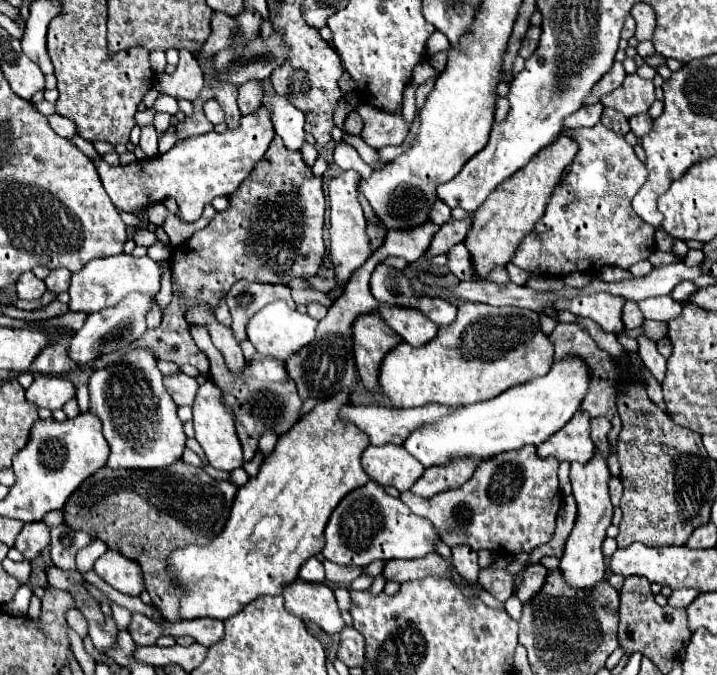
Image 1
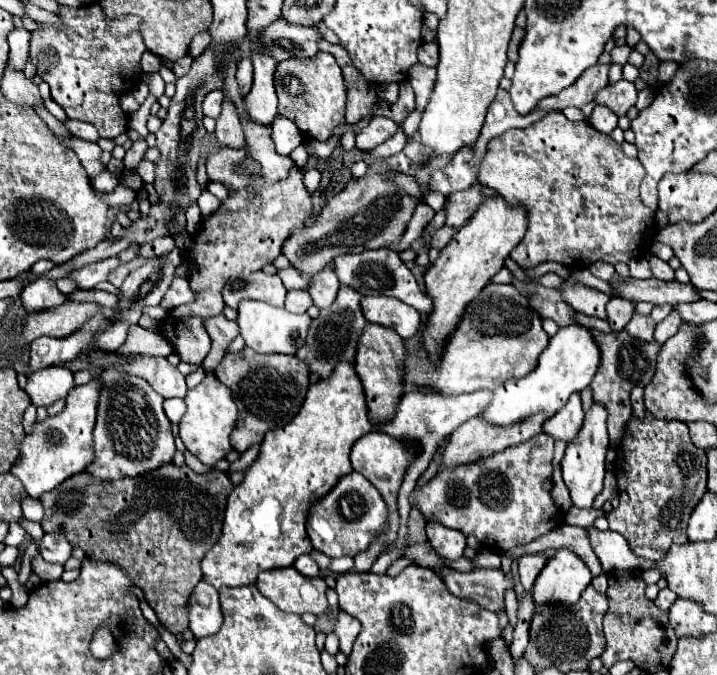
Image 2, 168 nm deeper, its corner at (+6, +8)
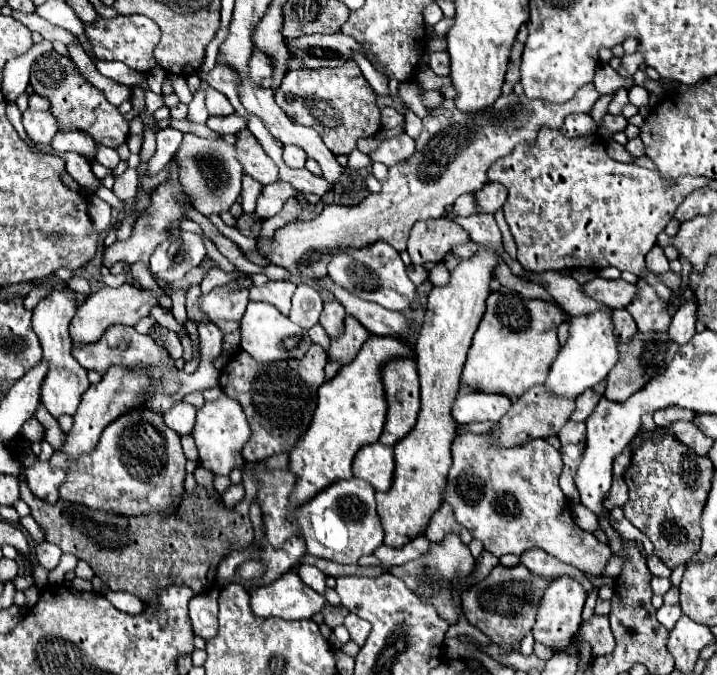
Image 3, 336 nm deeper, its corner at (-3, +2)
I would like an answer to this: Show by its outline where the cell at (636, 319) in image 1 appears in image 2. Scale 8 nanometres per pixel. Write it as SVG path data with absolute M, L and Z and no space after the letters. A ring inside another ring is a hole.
M613 297L609 303L607 303L607 321L609 325L615 329L615 331L621 331L625 329L625 325L629 323L629 319L633 317L635 313L635 305L627 299L621 299L621 297Z

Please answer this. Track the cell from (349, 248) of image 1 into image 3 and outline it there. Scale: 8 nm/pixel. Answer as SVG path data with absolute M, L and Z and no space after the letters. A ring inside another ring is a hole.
M338 301L324 303L324 311L320 315L320 325L328 333L328 337L338 337L338 333L342 333L344 317L346 317L346 313Z

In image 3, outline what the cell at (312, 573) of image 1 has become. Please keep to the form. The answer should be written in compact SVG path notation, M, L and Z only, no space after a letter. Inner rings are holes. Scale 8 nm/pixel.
M300 565L300 567L298 567L298 577L302 579L304 585L308 585L308 587L312 587L316 593L324 595L326 575L324 575L318 567L314 567L314 565Z

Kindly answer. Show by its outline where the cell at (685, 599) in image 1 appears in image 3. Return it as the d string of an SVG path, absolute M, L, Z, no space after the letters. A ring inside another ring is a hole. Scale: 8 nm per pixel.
M662 605L662 607L658 609L658 613L656 613L658 621L660 621L666 629L672 629L672 627L676 625L676 621L680 619L680 615L682 615L682 609L680 609L678 605Z

